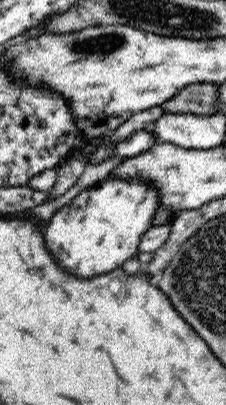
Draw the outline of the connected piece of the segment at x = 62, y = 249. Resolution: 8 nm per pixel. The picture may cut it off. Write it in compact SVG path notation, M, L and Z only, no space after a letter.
M106 178L83 189L70 204L55 211L46 226L43 243L67 274L75 272L77 278L104 275L138 253L141 236L152 227L153 214L159 207L159 195L149 183Z

